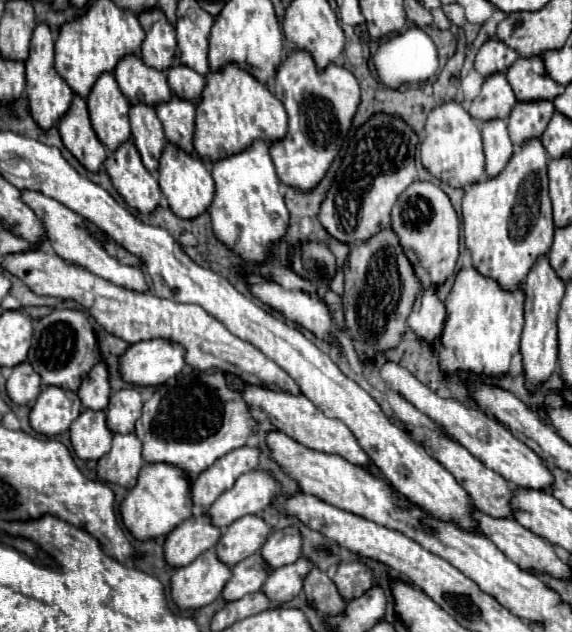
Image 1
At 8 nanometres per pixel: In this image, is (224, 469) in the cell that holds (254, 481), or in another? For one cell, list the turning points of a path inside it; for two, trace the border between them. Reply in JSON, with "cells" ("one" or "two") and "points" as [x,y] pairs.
{"cells":"two","points":[[205,511],[211,507],[211,504],[215,503],[215,500],[219,499],[219,496],[223,495],[223,492],[232,488],[244,473],[258,469]]}

